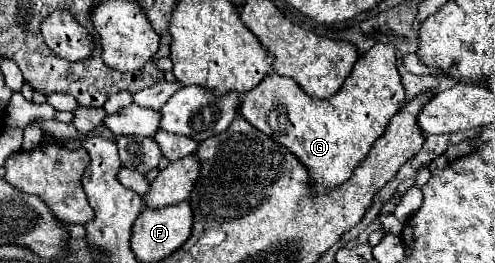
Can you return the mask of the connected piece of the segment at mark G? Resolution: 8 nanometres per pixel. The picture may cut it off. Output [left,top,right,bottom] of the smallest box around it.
[241,45,405,193]

